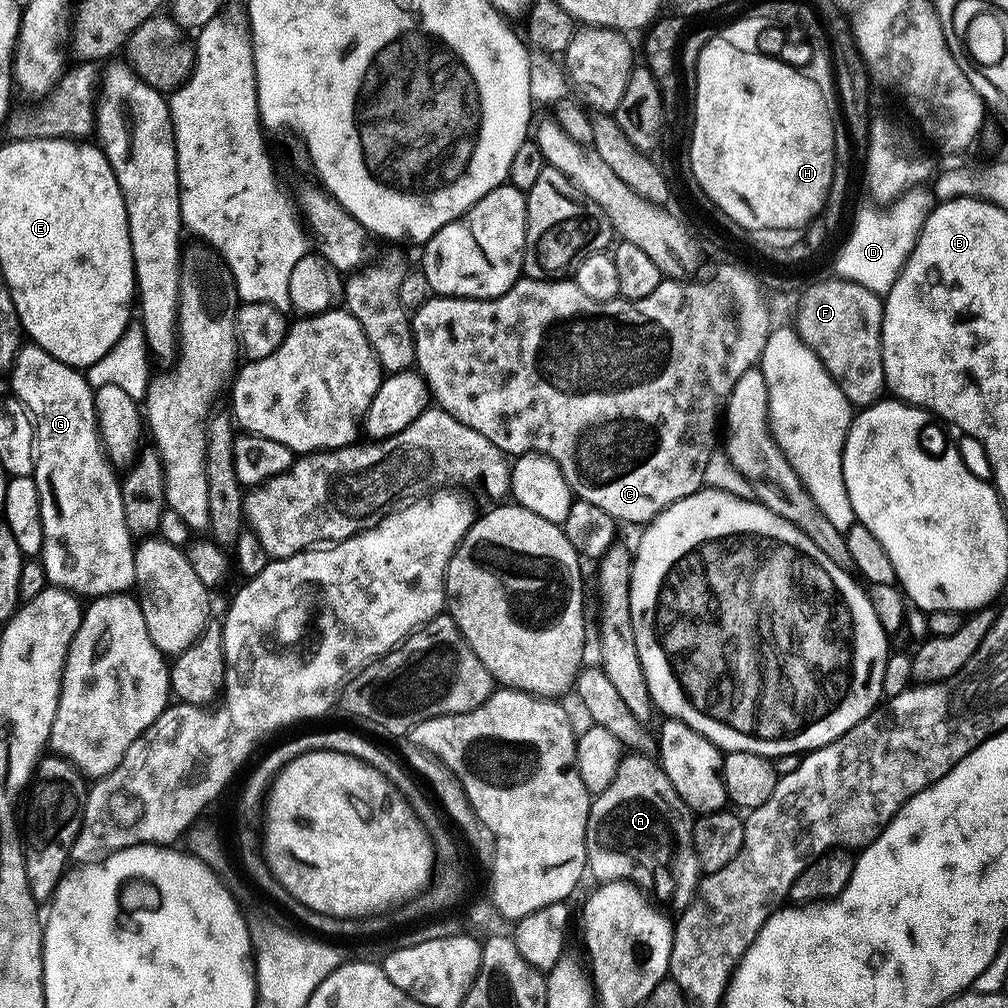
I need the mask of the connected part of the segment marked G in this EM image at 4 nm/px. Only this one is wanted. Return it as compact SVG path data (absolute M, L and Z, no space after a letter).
M28 342L21 347L16 355L16 363L10 369L12 375L12 388L15 399L21 400L28 408L28 413L36 425L36 470L34 479L38 486L38 498L40 499L40 513L42 514L42 534L44 535L44 550L42 553L42 563L44 574L49 585L57 588L64 588L67 592L75 594L77 597L95 598L97 596L113 596L116 592L127 593L136 583L136 554L134 551L134 537L129 534L128 527L124 523L124 507L122 506L122 494L120 493L122 484L114 471L112 464L101 445L100 429L97 427L95 395L94 389L88 384L85 373L79 368L71 368L66 362L58 362L46 350L42 350L37 344Z

